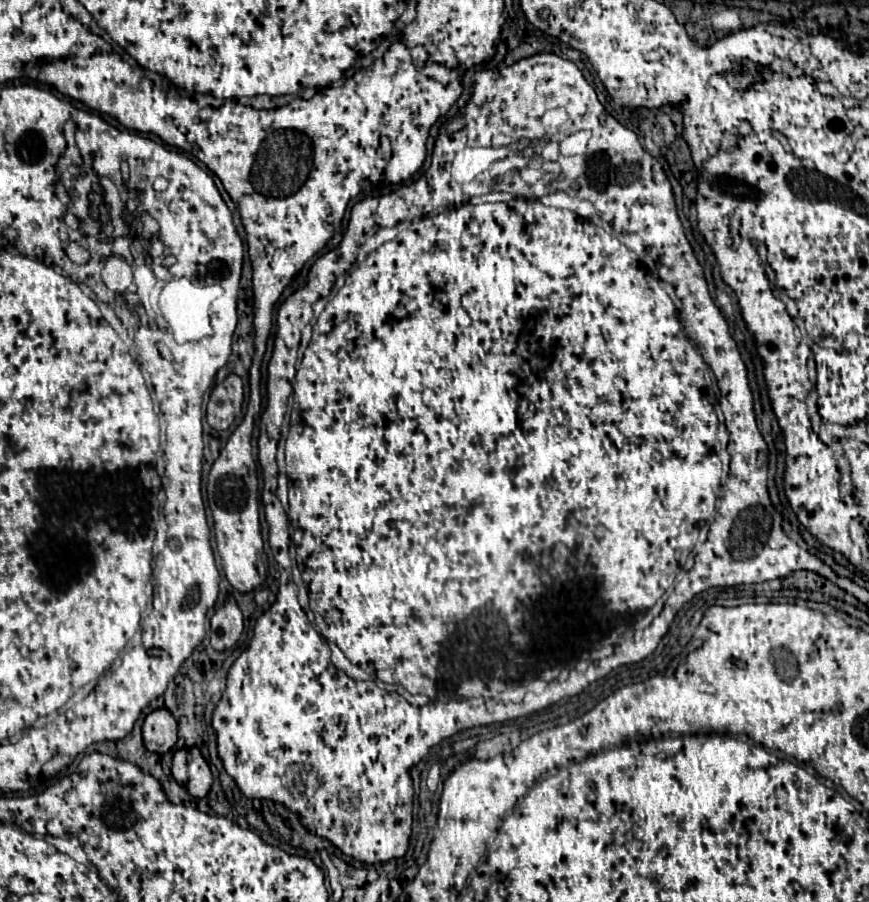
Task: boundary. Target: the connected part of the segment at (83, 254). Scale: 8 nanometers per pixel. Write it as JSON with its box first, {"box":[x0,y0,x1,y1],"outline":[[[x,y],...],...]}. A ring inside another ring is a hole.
{"box":[66,242,90,264],"outline":[[[72,242],[66,247],[66,254],[70,260],[77,264],[85,264],[90,259],[90,254],[88,251],[83,249],[77,243]]]}

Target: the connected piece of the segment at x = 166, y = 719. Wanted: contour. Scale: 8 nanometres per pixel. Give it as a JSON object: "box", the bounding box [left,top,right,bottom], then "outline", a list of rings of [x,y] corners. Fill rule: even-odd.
{"box":[143,708,177,754],"outline":[[[157,708],[143,722],[143,741],[147,750],[167,754],[177,742],[177,720],[167,708]]]}

